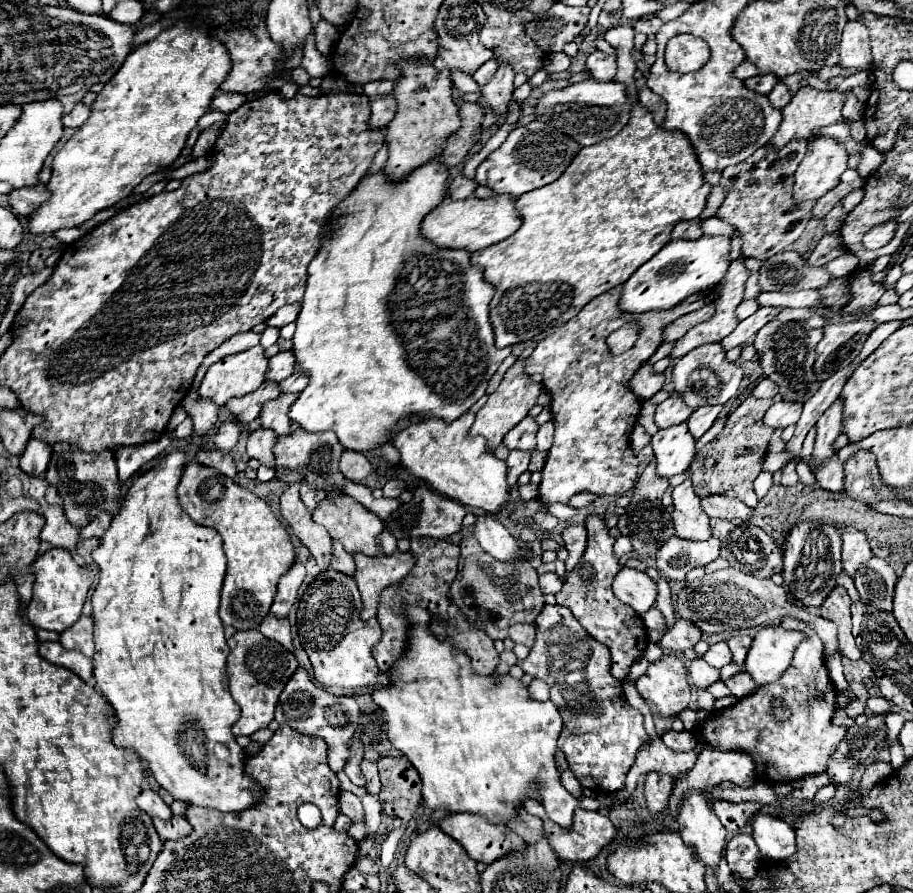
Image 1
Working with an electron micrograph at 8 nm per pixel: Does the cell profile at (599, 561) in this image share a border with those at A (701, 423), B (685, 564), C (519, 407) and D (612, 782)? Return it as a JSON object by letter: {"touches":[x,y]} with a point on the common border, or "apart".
{"A":"apart","B":"apart","C":"apart","D":{"touches":[593,638]}}

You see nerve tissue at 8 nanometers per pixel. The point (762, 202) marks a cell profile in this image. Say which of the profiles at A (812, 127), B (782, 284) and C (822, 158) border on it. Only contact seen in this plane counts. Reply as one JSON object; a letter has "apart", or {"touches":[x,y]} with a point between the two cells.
{"A":{"touches":[787,143]},"B":{"touches":[773,255]},"C":{"touches":[794,179]}}

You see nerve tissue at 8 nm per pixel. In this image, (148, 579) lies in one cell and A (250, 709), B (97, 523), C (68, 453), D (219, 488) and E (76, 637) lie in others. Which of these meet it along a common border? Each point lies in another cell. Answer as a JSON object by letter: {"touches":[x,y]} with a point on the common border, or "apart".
{"A":{"touches":[229,690]},"B":{"touches":[108,528]},"C":{"touches":[119,508]},"D":{"touches":[219,536]},"E":{"touches":[93,636]}}

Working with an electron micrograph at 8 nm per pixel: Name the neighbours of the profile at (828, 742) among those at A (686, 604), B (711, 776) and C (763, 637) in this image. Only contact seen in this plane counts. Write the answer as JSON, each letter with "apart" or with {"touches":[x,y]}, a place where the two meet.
{"A":{"touches":[810,627]},"B":{"touches":[736,750]},"C":{"touches":[792,654]}}

